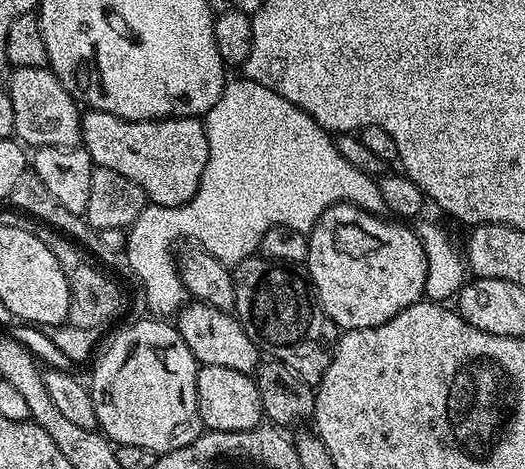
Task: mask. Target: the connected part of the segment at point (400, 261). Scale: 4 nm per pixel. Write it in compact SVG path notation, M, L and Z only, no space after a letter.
M341 201L338 205L328 207L328 211L320 215L320 219L310 230L310 246L304 269L319 307L333 319L339 330L367 329L380 323L388 323L388 319L392 319L400 311L423 300L428 263L422 240L413 228L409 229L406 225L409 224L369 213L367 209L351 205L349 201Z

